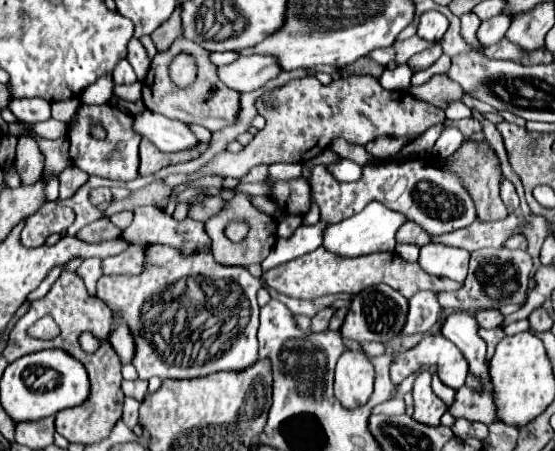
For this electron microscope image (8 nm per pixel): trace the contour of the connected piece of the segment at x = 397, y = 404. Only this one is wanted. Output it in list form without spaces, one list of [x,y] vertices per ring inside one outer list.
[[[389,399],[389,401],[385,401],[385,403],[381,403],[381,405],[375,405],[373,409],[371,409],[371,413],[385,413],[385,415],[401,415],[401,413],[405,413],[405,403],[403,403],[403,399]]]

